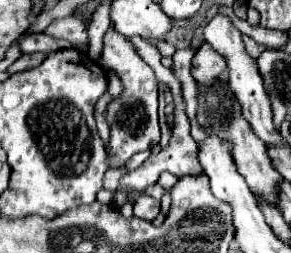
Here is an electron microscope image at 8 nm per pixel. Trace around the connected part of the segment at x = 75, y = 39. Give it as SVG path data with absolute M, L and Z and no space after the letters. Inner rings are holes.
M69 16L69 18L61 18L61 20L53 20L47 28L45 28L47 34L55 36L55 38L63 38L67 40L73 48L81 50L81 52L87 52L89 50L89 36L87 36L87 26Z

